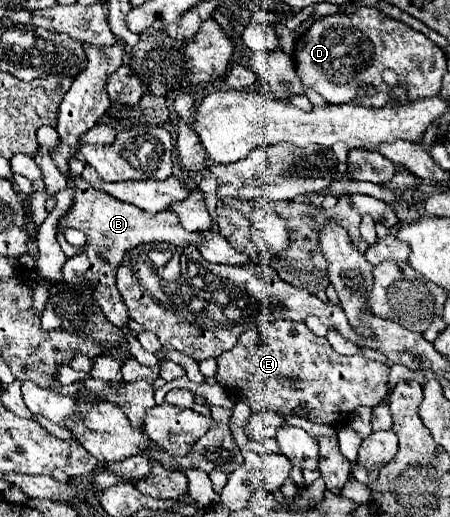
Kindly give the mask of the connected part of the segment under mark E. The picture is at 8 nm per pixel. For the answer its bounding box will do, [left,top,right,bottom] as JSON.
[214,319,390,427]

